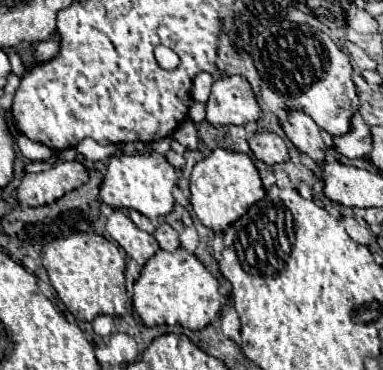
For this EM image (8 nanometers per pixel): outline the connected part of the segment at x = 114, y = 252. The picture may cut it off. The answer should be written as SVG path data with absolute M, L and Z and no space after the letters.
M76 232L68 238L58 238L42 248L42 264L48 278L76 320L92 322L100 314L124 316L128 312L128 292L125 286L126 263L120 250L98 234Z

